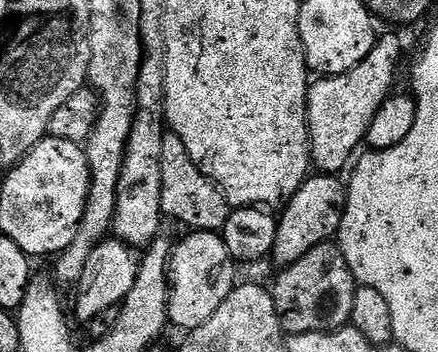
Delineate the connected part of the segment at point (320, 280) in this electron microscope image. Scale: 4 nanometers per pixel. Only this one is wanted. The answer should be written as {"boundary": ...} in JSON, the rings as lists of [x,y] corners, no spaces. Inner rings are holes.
{"boundary":[[[336,243],[312,247],[304,259],[285,266],[272,284],[278,318],[287,334],[332,333],[350,325],[356,282]]]}

